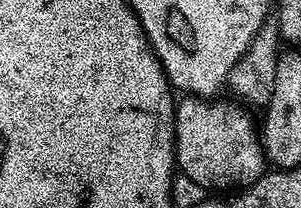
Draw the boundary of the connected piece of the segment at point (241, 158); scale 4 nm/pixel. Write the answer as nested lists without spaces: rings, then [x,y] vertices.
[[[205,98],[182,100],[176,105],[173,126],[175,164],[180,175],[207,190],[237,190],[260,180],[267,168],[265,150],[258,129],[253,129],[252,122],[240,112],[242,109],[236,103],[224,104],[221,98],[212,102]]]

